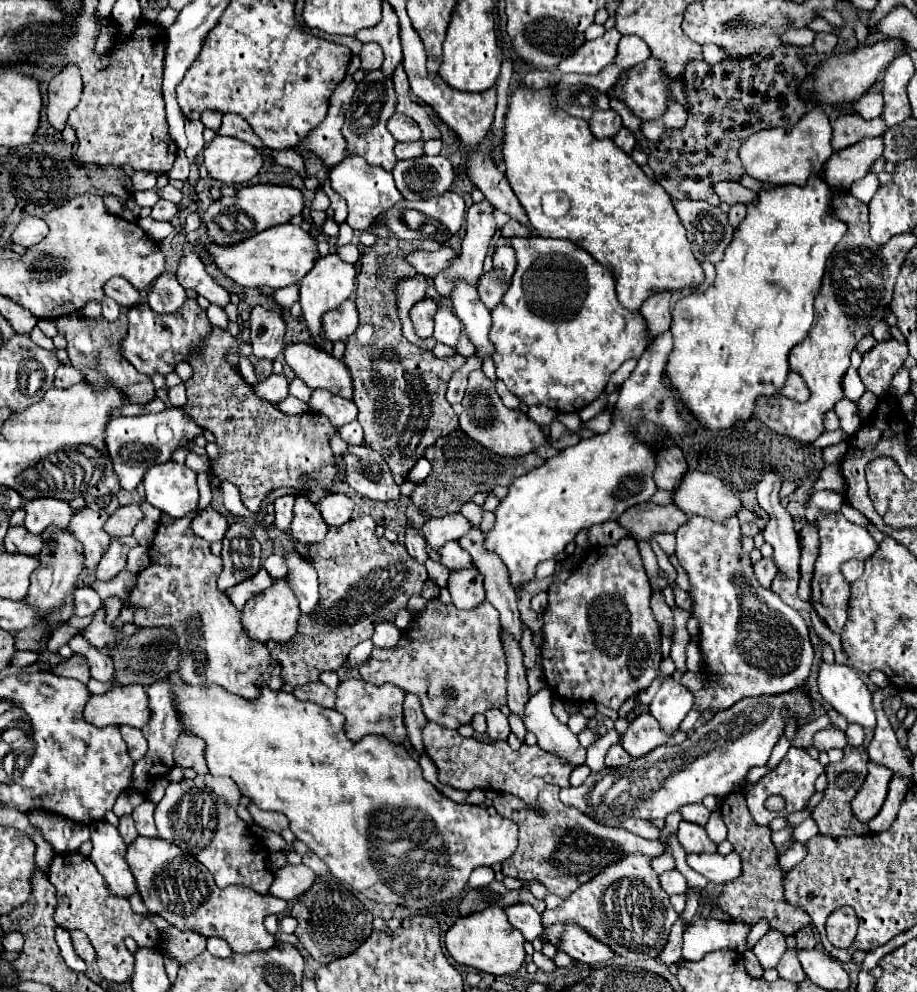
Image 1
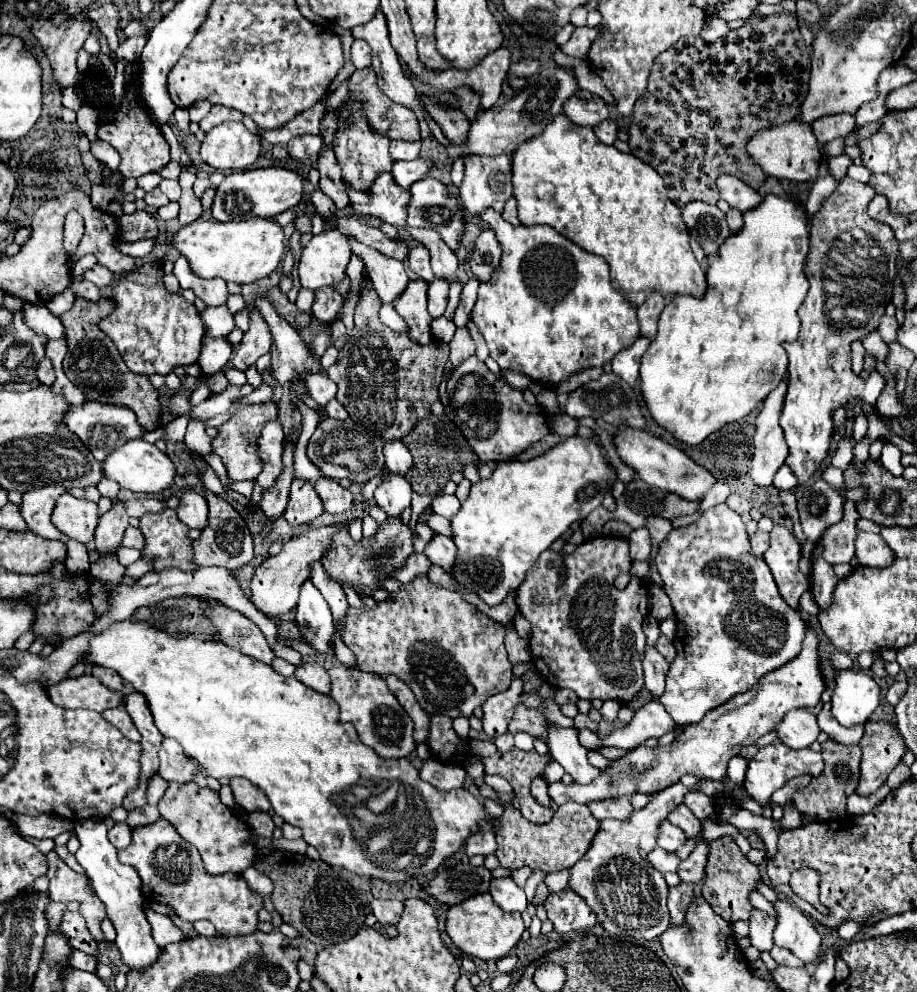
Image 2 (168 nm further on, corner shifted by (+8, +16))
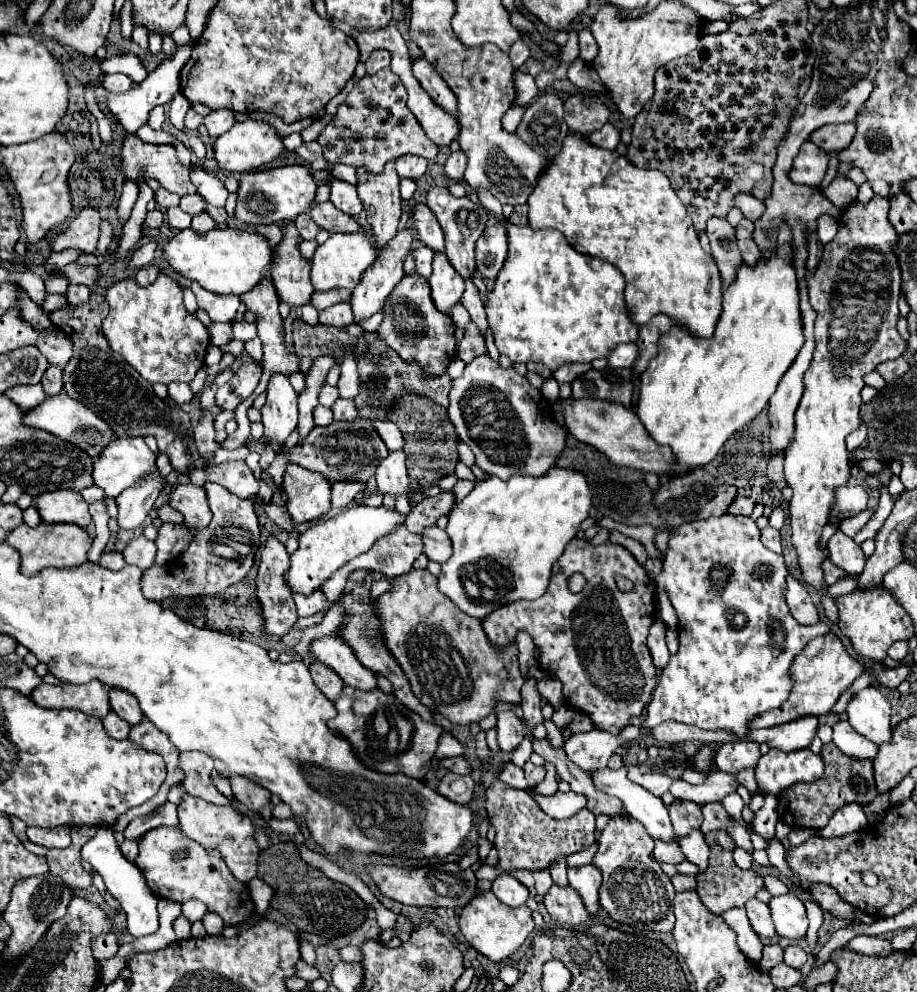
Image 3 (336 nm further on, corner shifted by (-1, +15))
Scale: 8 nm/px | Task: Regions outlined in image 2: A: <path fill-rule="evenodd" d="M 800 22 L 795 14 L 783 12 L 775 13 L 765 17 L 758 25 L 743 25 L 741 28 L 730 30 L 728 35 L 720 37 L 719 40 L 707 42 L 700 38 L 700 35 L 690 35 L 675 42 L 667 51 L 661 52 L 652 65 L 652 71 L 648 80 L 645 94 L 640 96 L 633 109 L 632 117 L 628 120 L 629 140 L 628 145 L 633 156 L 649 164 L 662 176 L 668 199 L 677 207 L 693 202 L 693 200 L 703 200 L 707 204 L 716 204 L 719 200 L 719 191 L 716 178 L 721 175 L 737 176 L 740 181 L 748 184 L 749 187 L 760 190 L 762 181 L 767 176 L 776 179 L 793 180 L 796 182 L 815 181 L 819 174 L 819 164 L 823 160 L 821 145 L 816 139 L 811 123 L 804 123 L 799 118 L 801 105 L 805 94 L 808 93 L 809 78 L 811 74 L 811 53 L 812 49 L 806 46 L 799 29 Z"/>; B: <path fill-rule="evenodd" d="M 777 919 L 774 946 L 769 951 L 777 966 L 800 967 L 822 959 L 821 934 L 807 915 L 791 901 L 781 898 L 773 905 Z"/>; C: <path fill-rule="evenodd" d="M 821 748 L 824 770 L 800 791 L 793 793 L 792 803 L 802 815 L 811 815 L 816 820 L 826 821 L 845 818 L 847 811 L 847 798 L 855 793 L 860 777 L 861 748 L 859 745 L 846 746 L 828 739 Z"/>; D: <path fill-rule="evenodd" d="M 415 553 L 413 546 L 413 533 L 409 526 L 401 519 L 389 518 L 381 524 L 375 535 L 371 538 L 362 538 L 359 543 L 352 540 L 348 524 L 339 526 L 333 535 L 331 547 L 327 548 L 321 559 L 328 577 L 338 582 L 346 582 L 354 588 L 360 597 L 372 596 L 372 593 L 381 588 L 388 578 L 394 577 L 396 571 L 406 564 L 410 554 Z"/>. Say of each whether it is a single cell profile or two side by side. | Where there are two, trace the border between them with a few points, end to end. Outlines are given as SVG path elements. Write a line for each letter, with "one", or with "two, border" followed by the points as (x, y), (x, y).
A: two, border (798, 118), (763, 127), (745, 143), (745, 150), (751, 159), (767, 175)
B: two, border (775, 945), (785, 947), (791, 951), (803, 964)
C: one
D: one

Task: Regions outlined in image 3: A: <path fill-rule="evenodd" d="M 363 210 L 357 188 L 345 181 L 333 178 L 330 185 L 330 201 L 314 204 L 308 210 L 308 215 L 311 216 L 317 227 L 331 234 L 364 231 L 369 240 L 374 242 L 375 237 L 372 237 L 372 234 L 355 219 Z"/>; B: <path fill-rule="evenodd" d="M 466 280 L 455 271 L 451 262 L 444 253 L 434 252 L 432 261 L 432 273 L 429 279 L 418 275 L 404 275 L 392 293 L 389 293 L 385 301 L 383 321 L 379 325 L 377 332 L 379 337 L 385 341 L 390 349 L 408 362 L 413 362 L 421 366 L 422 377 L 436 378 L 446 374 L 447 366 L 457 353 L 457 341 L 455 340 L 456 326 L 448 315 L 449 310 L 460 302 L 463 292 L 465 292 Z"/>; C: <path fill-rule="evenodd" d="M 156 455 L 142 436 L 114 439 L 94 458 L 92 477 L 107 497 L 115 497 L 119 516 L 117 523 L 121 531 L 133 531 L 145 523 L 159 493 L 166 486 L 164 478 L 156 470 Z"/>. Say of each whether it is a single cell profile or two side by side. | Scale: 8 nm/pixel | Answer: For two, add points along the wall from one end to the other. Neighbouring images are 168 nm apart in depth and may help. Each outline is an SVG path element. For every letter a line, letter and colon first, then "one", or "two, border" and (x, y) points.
A: two, border (330, 200), (339, 210), (354, 218)
B: two, border (428, 279), (430, 296), (433, 303), (442, 312), (447, 313)
C: two, border (155, 470), (142, 475), (135, 483), (131, 484), (115, 498)

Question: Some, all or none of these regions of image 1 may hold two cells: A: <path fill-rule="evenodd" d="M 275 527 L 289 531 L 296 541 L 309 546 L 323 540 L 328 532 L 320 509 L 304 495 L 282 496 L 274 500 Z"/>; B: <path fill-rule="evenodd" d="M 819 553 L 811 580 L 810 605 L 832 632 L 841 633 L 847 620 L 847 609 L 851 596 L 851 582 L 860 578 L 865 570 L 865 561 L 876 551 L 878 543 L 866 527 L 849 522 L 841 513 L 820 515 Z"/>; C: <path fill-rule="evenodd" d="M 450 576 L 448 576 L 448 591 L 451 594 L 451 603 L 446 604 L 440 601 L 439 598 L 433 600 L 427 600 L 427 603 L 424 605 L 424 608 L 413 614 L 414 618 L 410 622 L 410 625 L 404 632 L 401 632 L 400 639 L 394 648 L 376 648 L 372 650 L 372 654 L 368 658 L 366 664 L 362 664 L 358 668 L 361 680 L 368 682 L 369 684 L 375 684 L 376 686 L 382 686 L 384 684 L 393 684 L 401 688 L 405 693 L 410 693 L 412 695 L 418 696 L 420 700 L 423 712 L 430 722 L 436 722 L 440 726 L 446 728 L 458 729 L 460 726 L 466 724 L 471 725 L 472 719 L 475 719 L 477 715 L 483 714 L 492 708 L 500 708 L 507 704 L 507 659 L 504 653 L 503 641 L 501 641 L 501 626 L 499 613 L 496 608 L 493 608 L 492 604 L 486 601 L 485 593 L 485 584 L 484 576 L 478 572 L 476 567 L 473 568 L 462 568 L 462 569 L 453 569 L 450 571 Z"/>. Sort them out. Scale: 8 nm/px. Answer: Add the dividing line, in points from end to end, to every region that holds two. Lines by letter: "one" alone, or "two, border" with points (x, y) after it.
A: two, border (295, 497), (292, 507), (292, 519), (288, 524), (289, 530)
B: two, border (864, 561), (851, 558), (840, 567), (842, 577), (850, 583)
C: two, border (485, 601), (481, 601), (475, 607), (468, 609), (460, 609), (453, 603), (450, 603)

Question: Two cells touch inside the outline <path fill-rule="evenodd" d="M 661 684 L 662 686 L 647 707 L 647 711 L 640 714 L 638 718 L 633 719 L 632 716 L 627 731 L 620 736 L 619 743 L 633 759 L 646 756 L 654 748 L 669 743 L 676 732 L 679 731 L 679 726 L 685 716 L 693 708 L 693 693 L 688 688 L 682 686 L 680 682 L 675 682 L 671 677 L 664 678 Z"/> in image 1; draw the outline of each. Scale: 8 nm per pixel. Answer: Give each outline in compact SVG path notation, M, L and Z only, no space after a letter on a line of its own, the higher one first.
M671 677L664 678L661 684L647 707L647 712L656 718L671 740L679 731L685 716L693 708L693 693Z
M644 711L638 718L630 718L630 724L624 735L620 736L619 743L627 754L633 759L646 756L648 752L664 746L670 742L668 733L660 726L660 723Z

